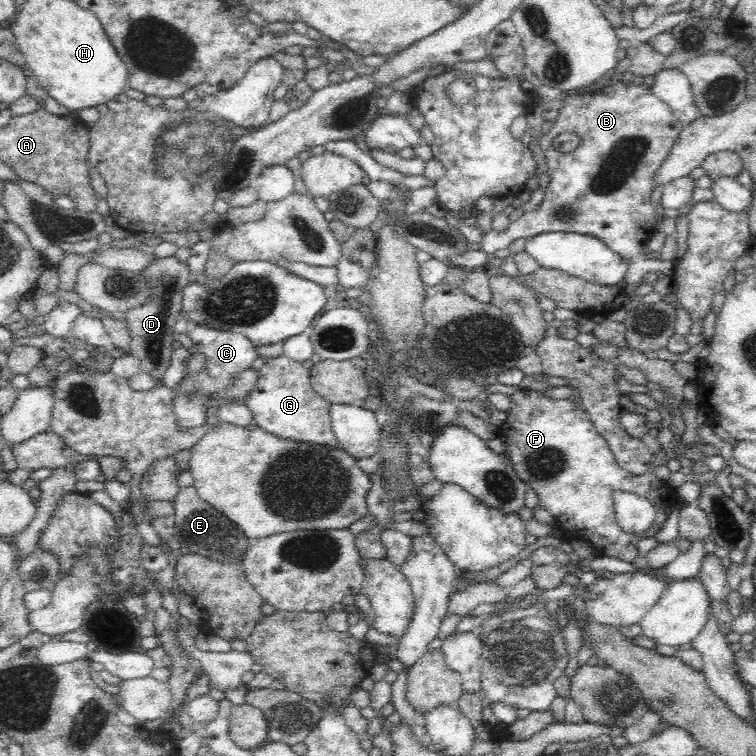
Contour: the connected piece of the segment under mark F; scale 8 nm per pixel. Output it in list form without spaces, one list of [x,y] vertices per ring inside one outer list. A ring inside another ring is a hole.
[[[528,384],[520,386],[519,390],[514,392],[511,397],[512,403],[508,410],[508,417],[498,426],[500,437],[506,441],[505,453],[514,464],[513,470],[518,477],[526,482],[528,488],[532,488],[538,493],[539,505],[556,517],[554,526],[556,534],[566,542],[572,540],[590,542],[597,554],[633,564],[633,561],[639,556],[636,548],[639,540],[643,536],[654,537],[679,502],[676,488],[669,486],[665,481],[658,480],[654,475],[656,467],[666,464],[669,459],[657,438],[650,436],[648,429],[644,428],[644,424],[648,421],[647,418],[637,411],[636,418],[626,414],[626,420],[638,420],[638,438],[651,451],[659,451],[658,457],[651,463],[649,472],[642,476],[632,476],[619,466],[613,450],[610,450],[606,439],[596,430],[590,415],[573,399],[554,399],[544,393],[542,388],[531,387]],[[617,492],[636,494],[654,506],[654,523],[644,534],[626,533],[620,529],[614,509],[614,494]]]

